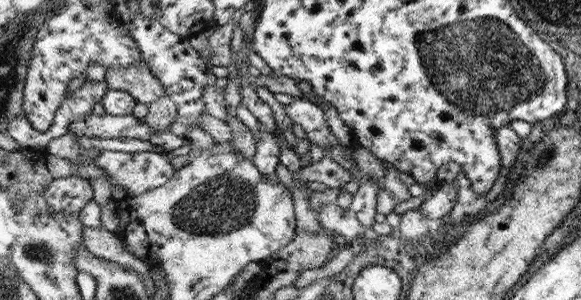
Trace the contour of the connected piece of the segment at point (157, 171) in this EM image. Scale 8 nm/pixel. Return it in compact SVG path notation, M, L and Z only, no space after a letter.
M102 151L95 164L109 175L113 186L123 186L129 197L163 187L176 173L172 154Z

